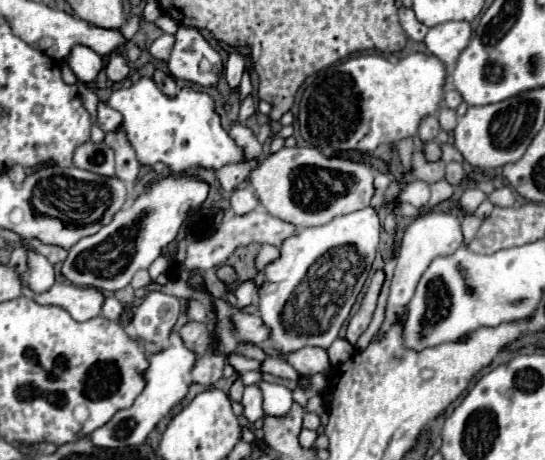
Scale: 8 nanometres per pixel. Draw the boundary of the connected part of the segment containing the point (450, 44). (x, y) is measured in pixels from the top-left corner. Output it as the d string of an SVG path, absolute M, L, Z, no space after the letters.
M446 22L430 28L426 34L426 48L440 58L448 68L456 64L460 52L470 44L472 26L468 22Z

